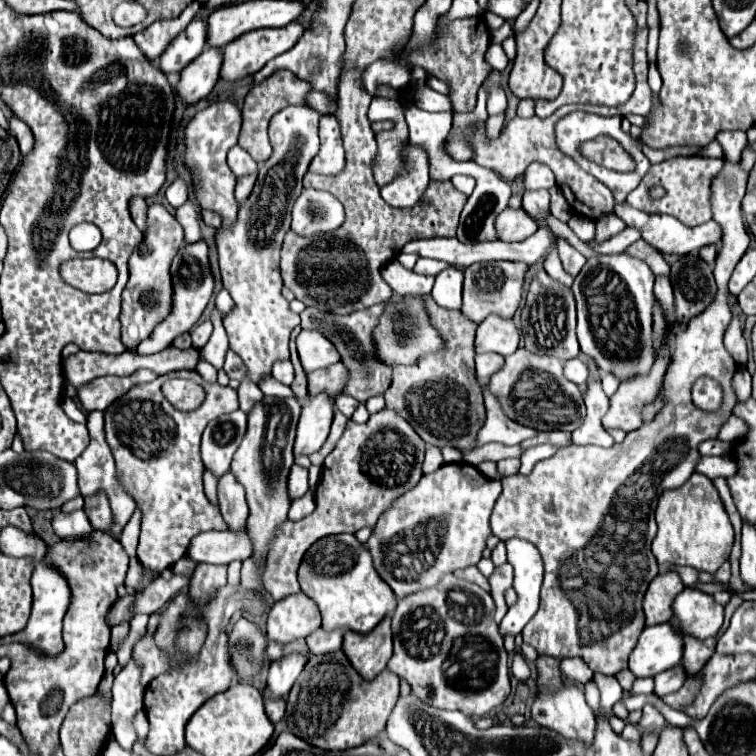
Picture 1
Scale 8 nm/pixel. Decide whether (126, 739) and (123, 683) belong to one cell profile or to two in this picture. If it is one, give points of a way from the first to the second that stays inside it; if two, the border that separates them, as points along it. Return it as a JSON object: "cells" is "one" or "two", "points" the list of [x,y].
{"cells":"one","points":[[123,711]]}

